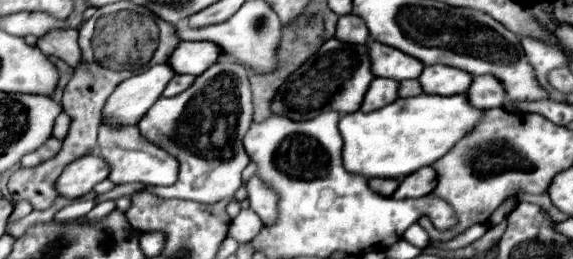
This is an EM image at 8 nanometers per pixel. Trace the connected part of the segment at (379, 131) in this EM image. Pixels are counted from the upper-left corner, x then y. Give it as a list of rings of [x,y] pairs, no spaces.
[[[419,94],[413,98],[397,98],[381,110],[353,112],[339,120],[343,138],[343,164],[347,172],[367,178],[395,178],[413,174],[415,170],[439,160],[459,138],[463,138],[479,122],[483,110],[473,108],[463,94],[437,96]]]

